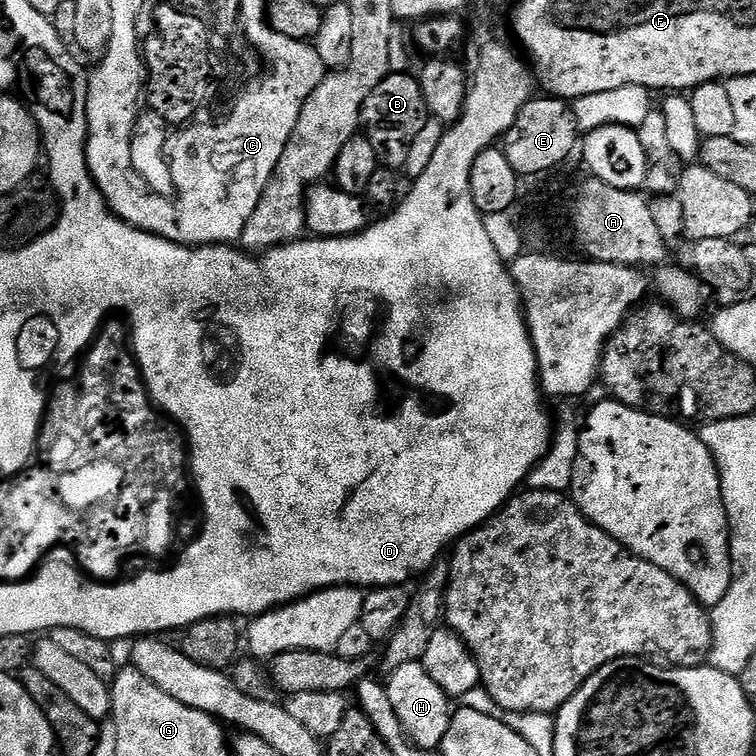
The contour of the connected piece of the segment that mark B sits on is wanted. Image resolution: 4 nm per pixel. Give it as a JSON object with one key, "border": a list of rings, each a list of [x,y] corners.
{"border":[[[393,71],[370,93],[362,106],[360,126],[362,134],[374,146],[377,165],[381,168],[403,169],[410,155],[414,138],[421,133],[423,124],[430,119],[428,107],[422,98],[420,81],[415,75]]]}

